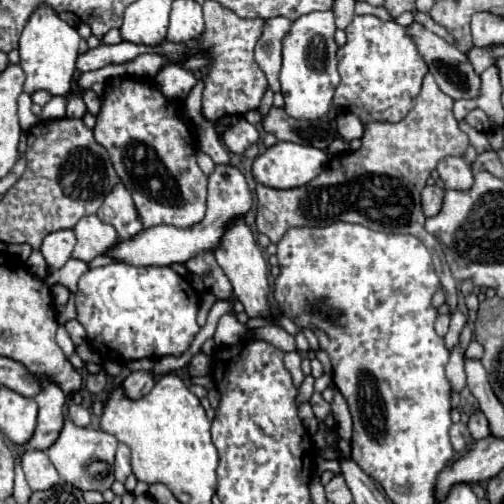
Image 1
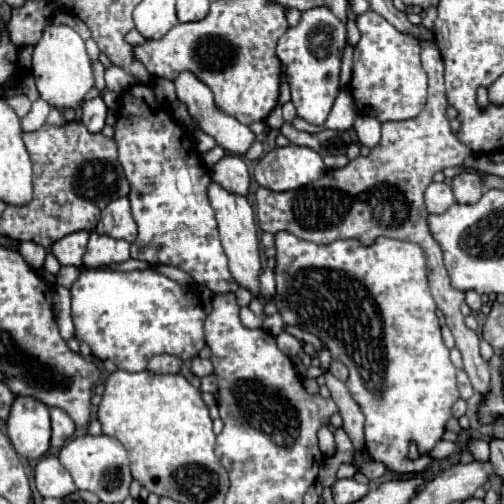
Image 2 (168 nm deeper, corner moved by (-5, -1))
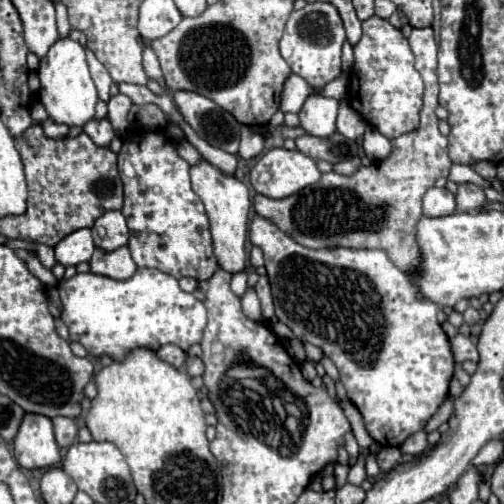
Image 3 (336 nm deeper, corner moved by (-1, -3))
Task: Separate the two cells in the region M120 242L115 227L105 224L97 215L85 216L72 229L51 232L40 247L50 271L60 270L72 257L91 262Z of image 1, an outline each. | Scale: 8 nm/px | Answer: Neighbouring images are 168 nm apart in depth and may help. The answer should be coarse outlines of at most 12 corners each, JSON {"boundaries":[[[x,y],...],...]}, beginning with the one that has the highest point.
{"boundaries":[[[97,215],[72,229],[72,257],[86,263],[120,242],[115,227]],[[73,229],[45,237],[40,251],[50,271],[60,270],[72,258]]]}

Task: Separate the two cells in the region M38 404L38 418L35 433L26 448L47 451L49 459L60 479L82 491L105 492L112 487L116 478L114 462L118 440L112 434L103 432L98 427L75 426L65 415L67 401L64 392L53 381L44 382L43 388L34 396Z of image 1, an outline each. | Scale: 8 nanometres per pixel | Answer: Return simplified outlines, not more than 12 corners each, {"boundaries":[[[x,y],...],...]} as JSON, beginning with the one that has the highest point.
{"boundaries":[[[44,382],[35,433],[26,448],[47,451],[66,420],[64,392]],[[66,418],[47,454],[62,481],[103,493],[118,440]]]}

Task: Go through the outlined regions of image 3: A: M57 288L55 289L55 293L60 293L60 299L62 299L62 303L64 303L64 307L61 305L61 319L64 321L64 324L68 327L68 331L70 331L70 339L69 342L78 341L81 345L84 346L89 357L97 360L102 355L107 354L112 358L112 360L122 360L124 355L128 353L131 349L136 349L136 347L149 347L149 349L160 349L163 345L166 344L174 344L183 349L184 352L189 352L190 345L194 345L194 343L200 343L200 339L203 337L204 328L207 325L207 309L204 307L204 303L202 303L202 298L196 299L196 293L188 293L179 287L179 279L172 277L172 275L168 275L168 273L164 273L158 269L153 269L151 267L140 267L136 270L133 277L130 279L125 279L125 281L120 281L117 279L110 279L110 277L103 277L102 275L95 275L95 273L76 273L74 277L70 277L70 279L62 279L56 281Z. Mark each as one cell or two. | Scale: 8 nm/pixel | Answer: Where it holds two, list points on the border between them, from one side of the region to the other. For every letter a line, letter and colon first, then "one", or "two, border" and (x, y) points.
A: one

